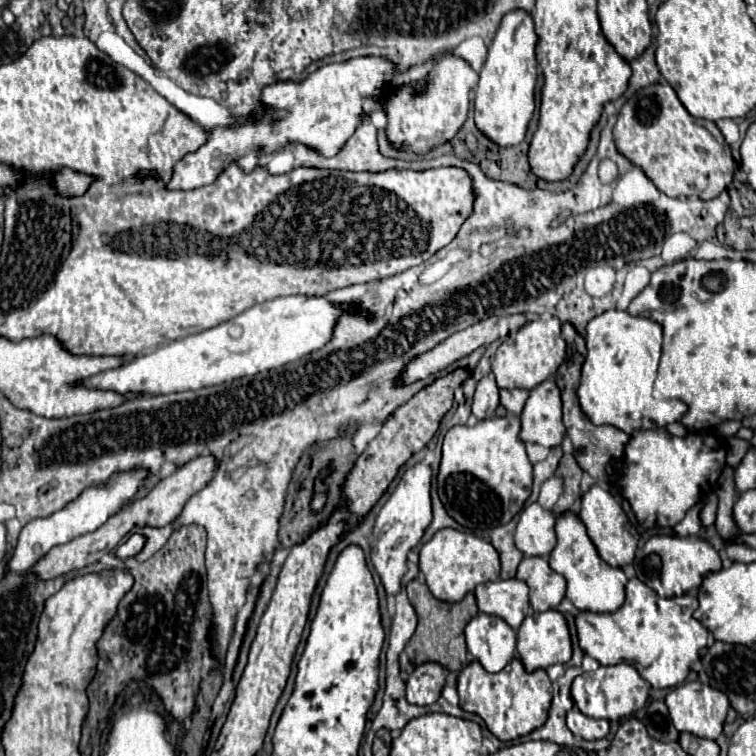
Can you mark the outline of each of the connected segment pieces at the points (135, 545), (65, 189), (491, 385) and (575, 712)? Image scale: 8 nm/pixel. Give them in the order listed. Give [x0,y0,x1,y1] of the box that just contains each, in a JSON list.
[[116,535,144,559],[54,169,92,195],[472,373,500,419],[566,707,610,739]]

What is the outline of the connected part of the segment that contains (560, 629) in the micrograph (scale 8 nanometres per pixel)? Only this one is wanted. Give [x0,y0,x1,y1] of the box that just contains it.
[518,609,572,671]

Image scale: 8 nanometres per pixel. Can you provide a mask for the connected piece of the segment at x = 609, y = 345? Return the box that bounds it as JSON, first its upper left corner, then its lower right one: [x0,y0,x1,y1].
[576,309,688,435]

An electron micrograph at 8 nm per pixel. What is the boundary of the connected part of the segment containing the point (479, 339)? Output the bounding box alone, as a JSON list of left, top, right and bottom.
[398,315,526,385]

